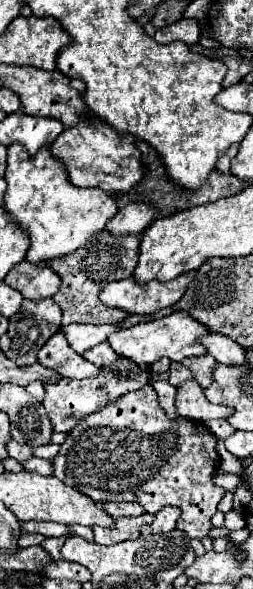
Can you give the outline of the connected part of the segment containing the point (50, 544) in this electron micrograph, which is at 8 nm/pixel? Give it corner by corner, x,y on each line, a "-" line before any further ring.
56,537
56,539
46,539
44,541
44,545
42,545
42,549
52,557
52,559
62,559
60,557
60,549
62,549
62,543
64,543
66,539
64,537

